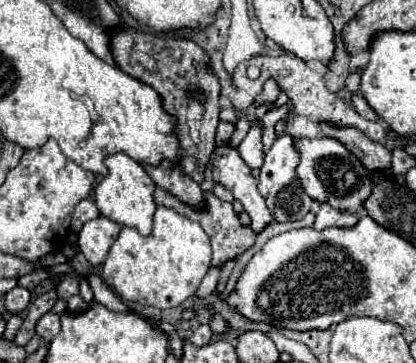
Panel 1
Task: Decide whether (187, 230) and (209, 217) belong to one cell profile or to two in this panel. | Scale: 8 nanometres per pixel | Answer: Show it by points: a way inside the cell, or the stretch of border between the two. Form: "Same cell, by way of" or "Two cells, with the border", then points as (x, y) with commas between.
Two cells, with the border (158, 206), (174, 209), (179, 215), (199, 223), (203, 231), (210, 237), (212, 266)

